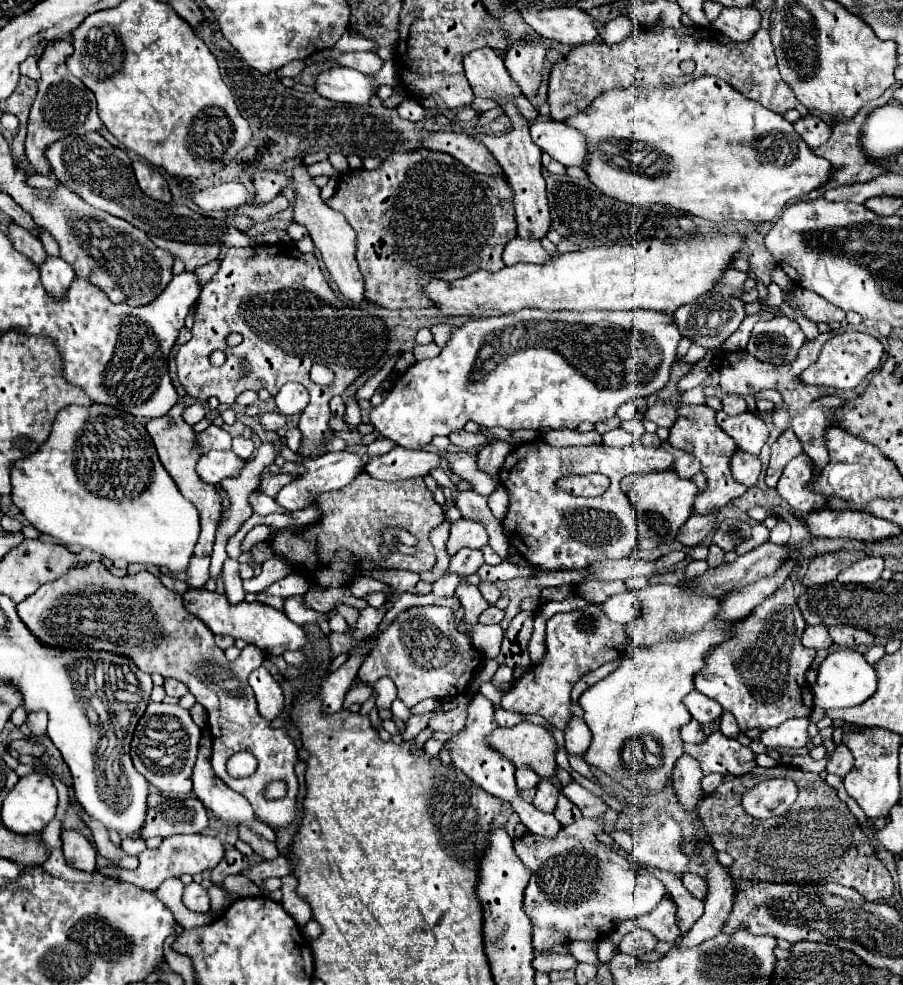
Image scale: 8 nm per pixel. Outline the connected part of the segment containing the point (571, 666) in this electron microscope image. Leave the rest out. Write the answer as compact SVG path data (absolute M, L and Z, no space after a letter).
M589 605L585 611L559 613L547 621L545 659L541 665L531 665L527 673L515 681L513 689L503 695L501 707L515 713L535 713L545 717L555 729L565 729L571 717L571 689L589 671L603 663L623 657L623 645L627 645L627 627L611 621L601 605Z

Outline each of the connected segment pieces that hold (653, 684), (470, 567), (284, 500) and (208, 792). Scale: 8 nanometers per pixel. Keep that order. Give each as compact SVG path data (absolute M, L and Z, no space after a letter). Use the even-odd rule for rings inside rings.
M787 561L775 577L767 577L755 585L747 585L747 589L729 593L721 601L719 615L707 623L703 631L691 637L681 637L675 643L667 641L667 645L651 645L651 649L641 649L631 659L623 659L621 667L603 681L589 687L579 697L583 719L593 735L593 741L583 755L585 763L607 773L631 793L637 793L637 789L651 793L663 791L667 787L671 767L683 755L679 727L691 721L691 713L683 705L683 697L693 691L693 677L705 665L705 655L729 637L729 629L735 621L747 617L787 577L795 575L797 565Z
M461 549L449 563L446 573L457 573L457 575L473 575L483 565L483 553L479 549Z
M339 451L339 453L325 453L323 457L315 457L315 459L303 459L303 465L305 465L305 473L299 479L285 485L277 495L277 503L287 511L305 509L313 505L321 493L345 487L353 477L357 477L363 471L365 461L361 461L357 455L349 451Z
M203 729L203 733L201 733L201 741L199 741L197 761L195 761L195 767L193 767L193 791L195 791L197 799L199 799L207 809L211 809L213 815L219 817L221 821L235 821L235 823L249 821L249 823L253 825L253 829L255 829L259 835L263 835L267 841L277 839L275 833L273 833L273 829L269 829L265 823L259 823L259 821L255 819L255 813L253 813L251 803L249 803L243 795L239 795L237 791L229 789L229 787L227 787L227 785L225 785L225 783L213 773L213 769L211 769L211 761L209 761L209 759L211 759L211 747L213 747L211 735L209 735L207 729Z

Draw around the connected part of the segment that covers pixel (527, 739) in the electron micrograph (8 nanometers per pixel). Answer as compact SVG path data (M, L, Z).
M523 721L515 727L497 727L487 735L487 745L517 769L529 767L539 777L551 777L555 773L557 743L541 725Z

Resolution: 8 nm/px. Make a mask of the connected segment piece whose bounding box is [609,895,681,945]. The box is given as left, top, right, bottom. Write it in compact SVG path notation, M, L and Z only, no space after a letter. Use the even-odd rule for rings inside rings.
M665 895L663 901L647 915L641 915L639 919L627 919L623 921L615 933L611 933L611 941L619 945L619 941L623 939L625 933L633 931L633 929L647 929L651 931L659 941L671 941L675 943L675 939L679 937L679 927L677 927L677 921L675 921L675 905L671 905L671 899Z

